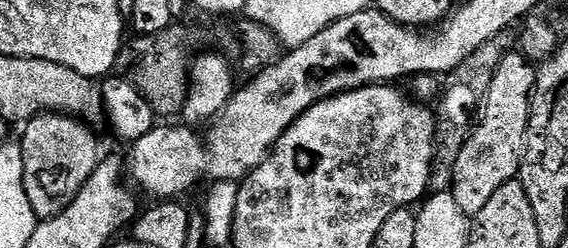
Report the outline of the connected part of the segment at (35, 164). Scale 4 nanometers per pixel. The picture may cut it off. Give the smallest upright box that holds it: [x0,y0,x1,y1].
[19,113,102,220]

